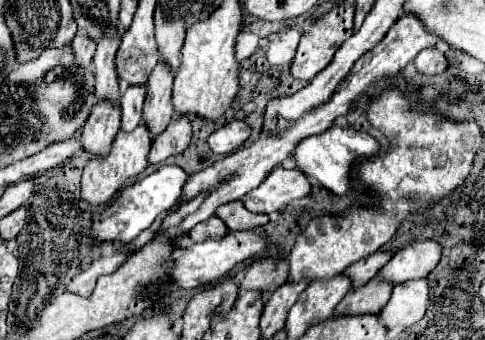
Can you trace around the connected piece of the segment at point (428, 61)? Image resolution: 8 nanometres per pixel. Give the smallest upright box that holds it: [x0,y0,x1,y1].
[415,48,447,76]

